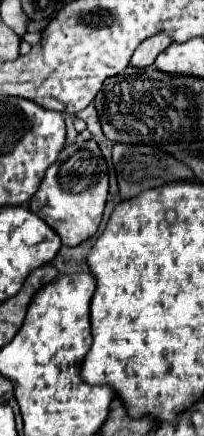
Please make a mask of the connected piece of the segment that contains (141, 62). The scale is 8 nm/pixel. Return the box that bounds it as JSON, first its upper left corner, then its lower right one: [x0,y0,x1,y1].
[130,33,170,69]

